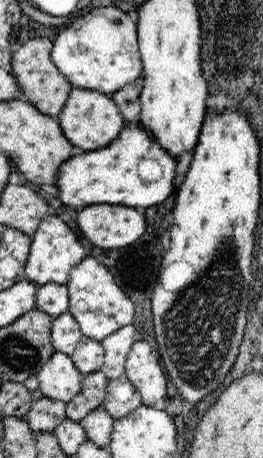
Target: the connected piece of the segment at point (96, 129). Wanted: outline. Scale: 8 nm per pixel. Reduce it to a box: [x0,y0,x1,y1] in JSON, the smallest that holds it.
[56,87,125,151]

